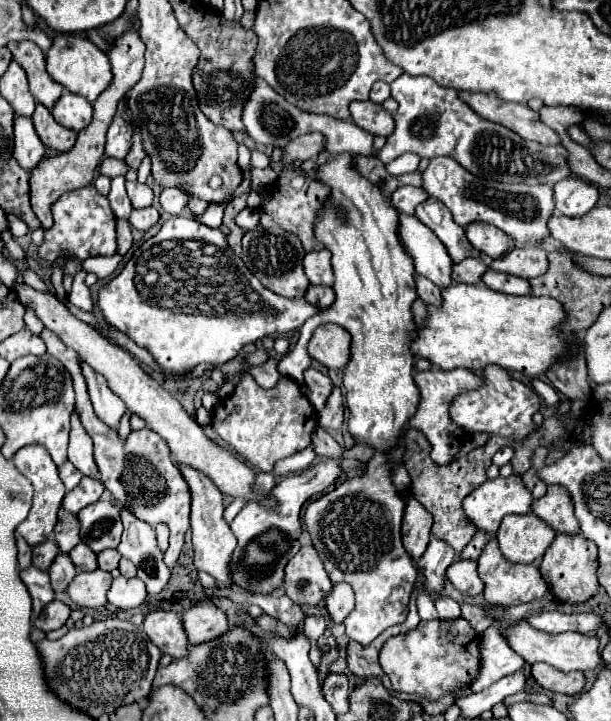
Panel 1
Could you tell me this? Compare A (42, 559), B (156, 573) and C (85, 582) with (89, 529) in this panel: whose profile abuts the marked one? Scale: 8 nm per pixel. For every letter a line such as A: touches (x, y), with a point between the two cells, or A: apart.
A: apart
B: touches (122, 526)
C: apart

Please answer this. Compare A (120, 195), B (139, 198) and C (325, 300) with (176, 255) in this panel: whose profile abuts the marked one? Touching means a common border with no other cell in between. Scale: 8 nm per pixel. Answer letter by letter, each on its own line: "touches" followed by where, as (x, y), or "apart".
A: apart
B: apart
C: touches (311, 304)

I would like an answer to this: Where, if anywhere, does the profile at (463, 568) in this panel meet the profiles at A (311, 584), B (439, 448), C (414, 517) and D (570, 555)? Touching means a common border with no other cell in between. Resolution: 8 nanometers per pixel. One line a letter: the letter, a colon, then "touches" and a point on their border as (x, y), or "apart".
A: apart
B: apart
C: apart
D: apart

